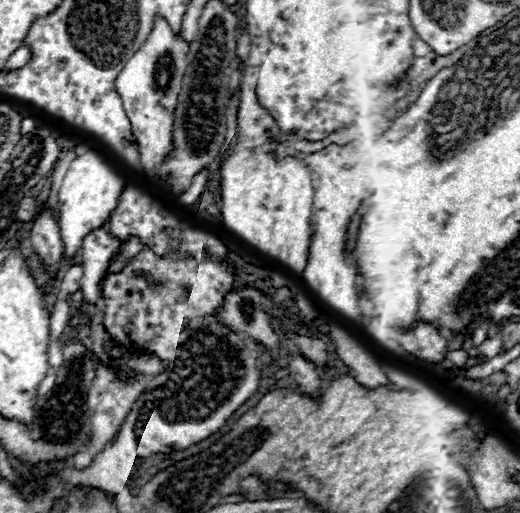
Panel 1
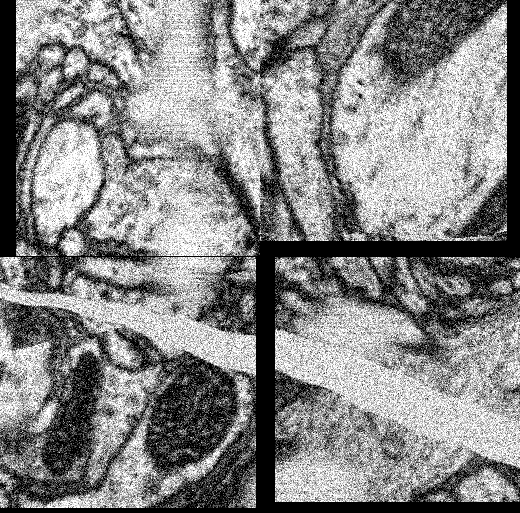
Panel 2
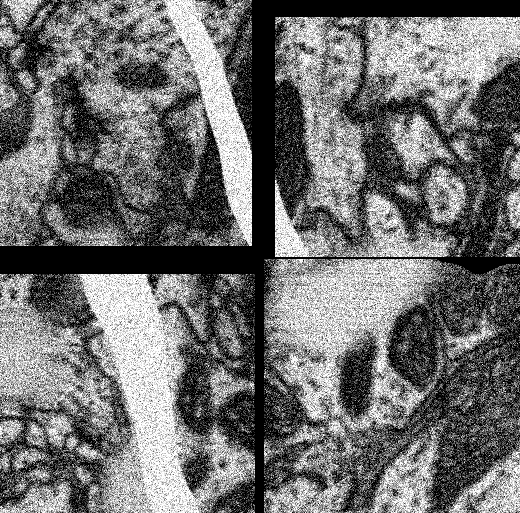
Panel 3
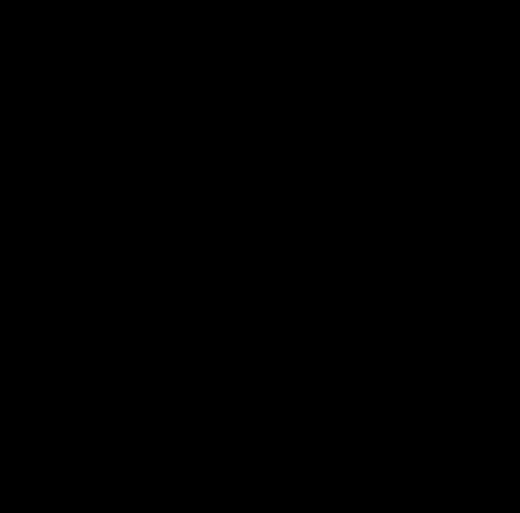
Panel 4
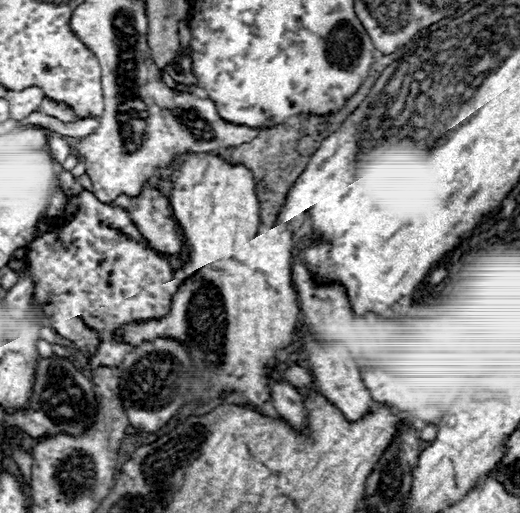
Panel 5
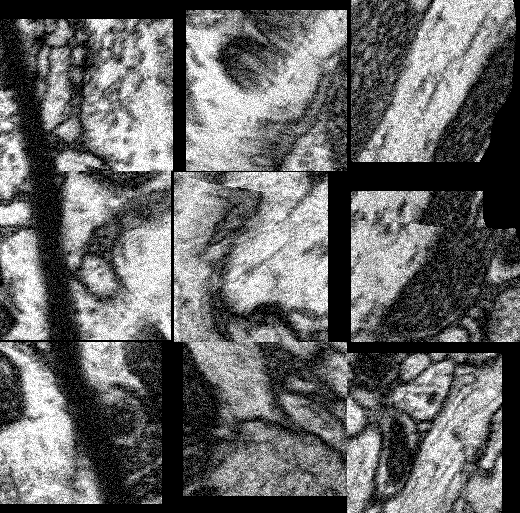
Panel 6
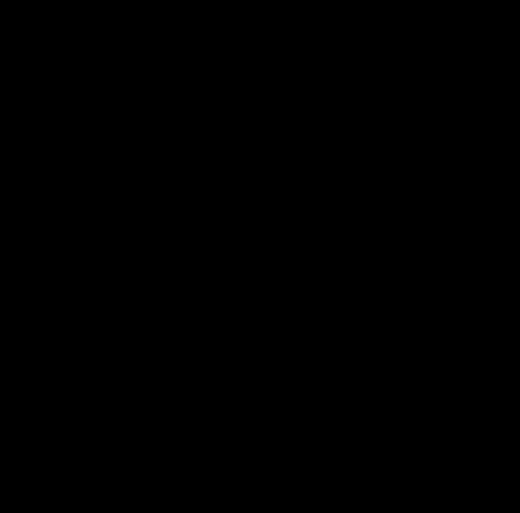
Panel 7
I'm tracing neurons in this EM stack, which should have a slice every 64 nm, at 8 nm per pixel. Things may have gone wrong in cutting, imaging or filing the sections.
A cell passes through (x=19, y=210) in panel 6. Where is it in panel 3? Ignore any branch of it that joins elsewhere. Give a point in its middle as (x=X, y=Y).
(x=28, y=457)

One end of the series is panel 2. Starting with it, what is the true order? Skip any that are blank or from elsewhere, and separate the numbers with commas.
2, 1, 5, 6, 3

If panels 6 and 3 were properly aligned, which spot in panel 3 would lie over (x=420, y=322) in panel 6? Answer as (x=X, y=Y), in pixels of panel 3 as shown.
(x=514, y=105)

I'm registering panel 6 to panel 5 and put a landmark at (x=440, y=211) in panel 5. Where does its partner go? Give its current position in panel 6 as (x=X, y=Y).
(x=385, y=212)

